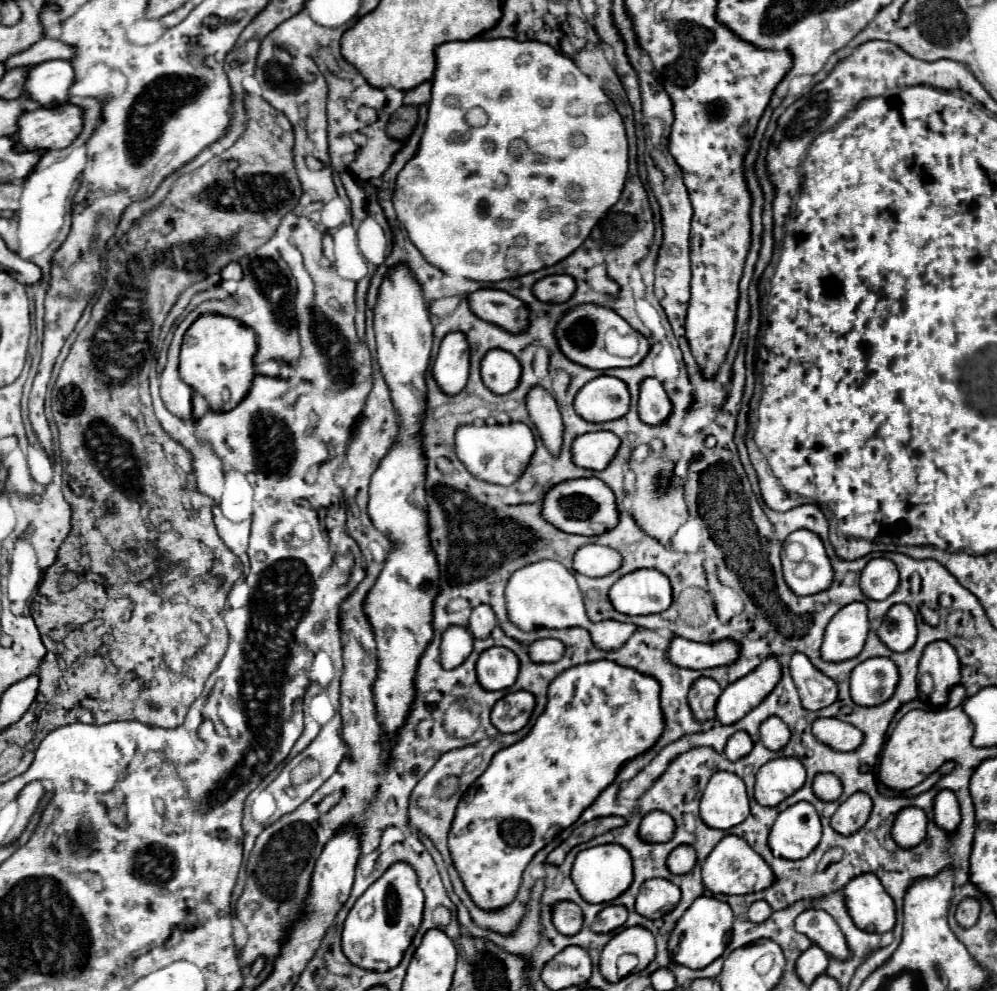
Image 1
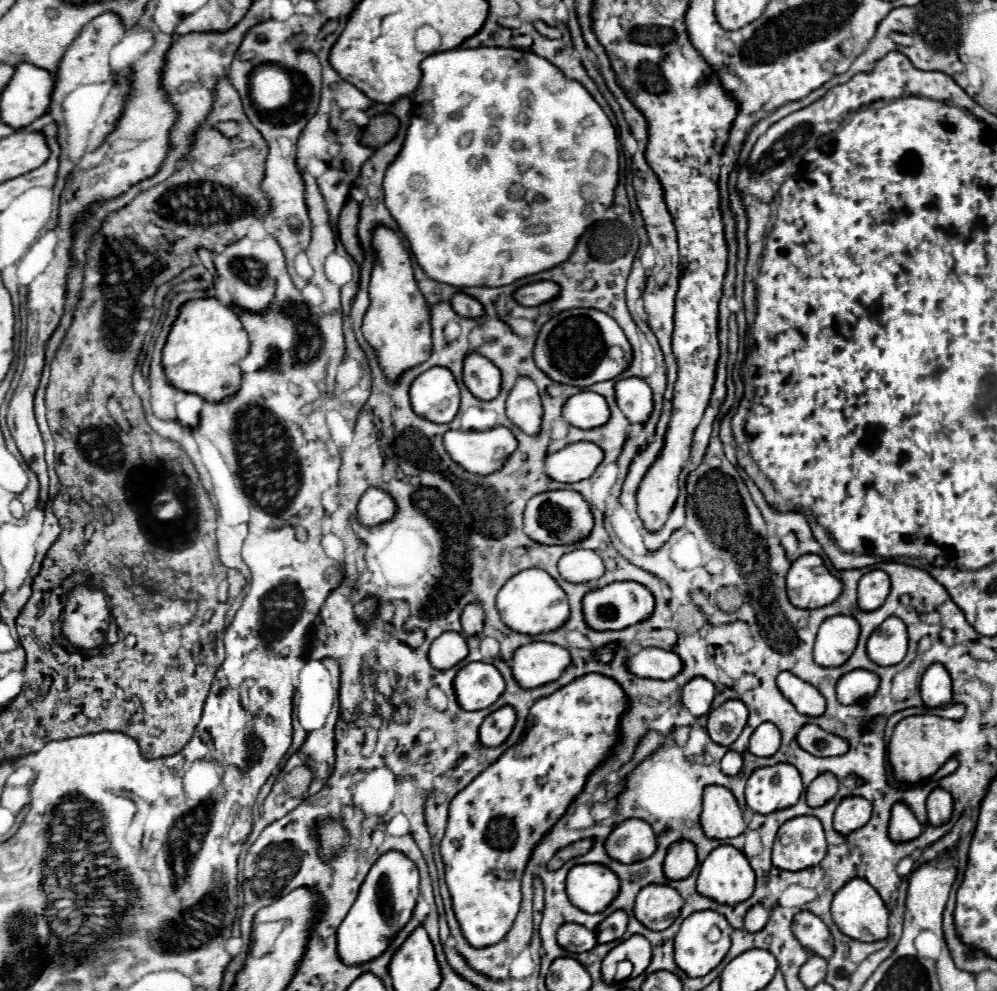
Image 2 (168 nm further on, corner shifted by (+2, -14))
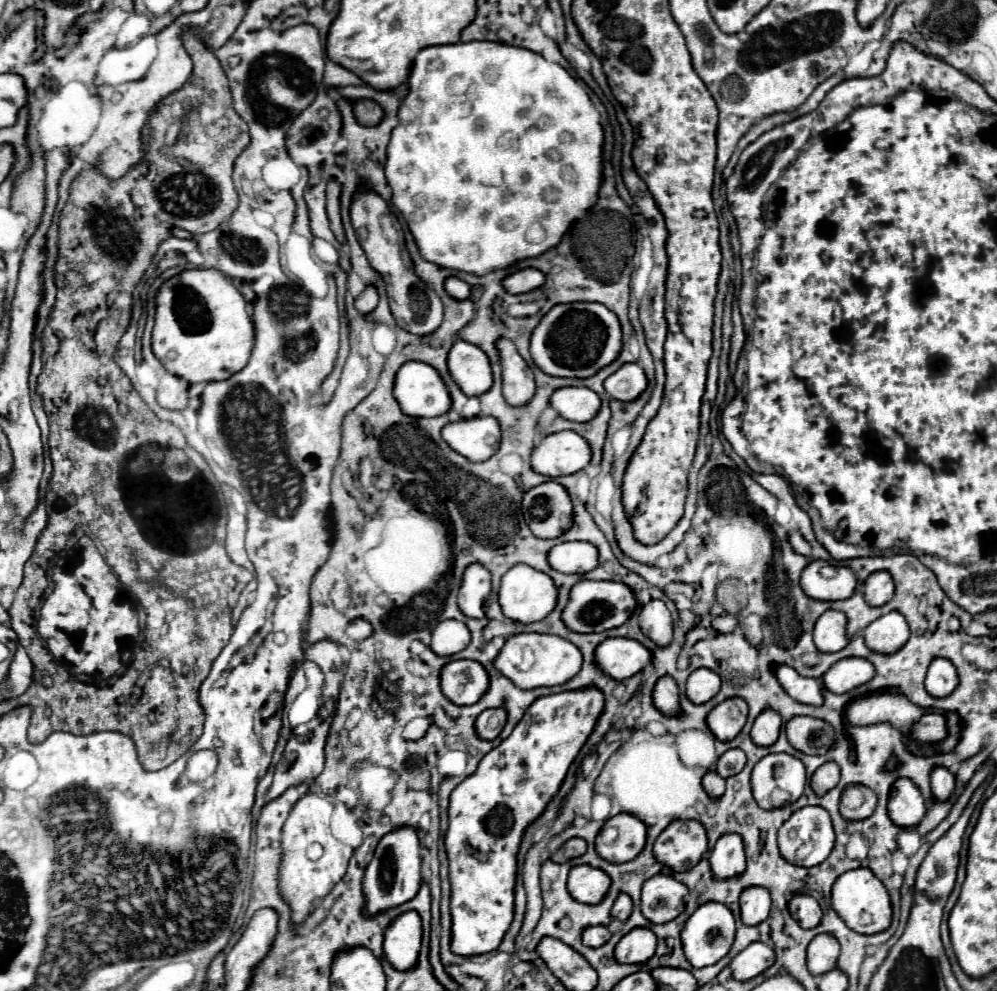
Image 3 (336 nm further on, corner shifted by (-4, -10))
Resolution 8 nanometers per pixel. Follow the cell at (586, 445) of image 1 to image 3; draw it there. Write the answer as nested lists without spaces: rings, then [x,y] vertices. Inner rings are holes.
[[[576,431],[546,435],[532,449],[532,469],[546,477],[570,475],[590,463],[590,445]]]

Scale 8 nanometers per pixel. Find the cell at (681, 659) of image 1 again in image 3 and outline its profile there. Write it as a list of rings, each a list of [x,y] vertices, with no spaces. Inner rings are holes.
[[[608,637],[594,651],[596,667],[614,681],[624,681],[646,665],[650,665],[650,651],[642,643],[626,637]]]

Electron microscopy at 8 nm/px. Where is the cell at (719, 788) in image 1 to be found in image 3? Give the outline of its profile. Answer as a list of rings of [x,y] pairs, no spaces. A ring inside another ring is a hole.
[[[708,771],[708,773],[702,777],[702,785],[704,785],[704,789],[706,789],[706,793],[708,793],[710,797],[720,797],[720,795],[724,793],[724,789],[726,789],[724,779],[722,779],[716,771]]]

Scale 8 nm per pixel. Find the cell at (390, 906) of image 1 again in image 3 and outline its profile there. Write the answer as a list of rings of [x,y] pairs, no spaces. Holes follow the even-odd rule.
[[[398,827],[390,833],[386,833],[376,851],[372,861],[366,867],[364,873],[364,881],[362,881],[362,889],[366,895],[366,911],[370,911],[370,915],[402,905],[406,901],[410,901],[422,883],[422,875],[420,875],[420,867],[422,867],[422,855],[420,855],[420,839],[414,827]]]

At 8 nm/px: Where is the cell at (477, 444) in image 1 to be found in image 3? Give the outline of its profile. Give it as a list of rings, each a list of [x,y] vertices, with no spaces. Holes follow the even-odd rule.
[[[478,415],[442,427],[442,439],[470,461],[486,461],[500,443],[500,427],[494,417]]]

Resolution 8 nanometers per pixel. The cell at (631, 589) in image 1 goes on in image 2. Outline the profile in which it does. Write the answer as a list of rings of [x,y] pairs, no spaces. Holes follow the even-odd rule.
[[[624,581],[624,583],[610,583],[608,587],[590,591],[584,597],[584,617],[588,619],[590,627],[596,627],[598,631],[604,629],[626,629],[630,625],[636,625],[640,621],[646,621],[654,613],[656,599],[652,591],[640,583]]]

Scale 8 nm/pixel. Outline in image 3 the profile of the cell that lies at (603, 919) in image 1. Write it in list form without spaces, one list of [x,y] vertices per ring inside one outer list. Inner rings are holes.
[[[620,893],[618,899],[614,901],[614,907],[612,907],[612,917],[620,919],[620,921],[626,921],[632,913],[632,899],[626,895],[626,893]]]

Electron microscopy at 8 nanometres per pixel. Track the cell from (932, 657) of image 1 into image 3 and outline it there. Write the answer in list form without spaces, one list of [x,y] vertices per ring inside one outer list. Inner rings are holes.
[[[936,657],[926,673],[926,681],[924,687],[932,697],[948,697],[956,687],[958,687],[958,673],[956,667],[952,665],[952,661],[944,659],[944,657]]]

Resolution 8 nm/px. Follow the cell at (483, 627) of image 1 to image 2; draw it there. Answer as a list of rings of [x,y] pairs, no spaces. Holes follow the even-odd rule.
[[[478,603],[468,605],[462,611],[462,629],[464,629],[464,635],[466,637],[474,637],[474,635],[482,633],[482,627],[484,627],[484,611],[482,611],[482,607]]]

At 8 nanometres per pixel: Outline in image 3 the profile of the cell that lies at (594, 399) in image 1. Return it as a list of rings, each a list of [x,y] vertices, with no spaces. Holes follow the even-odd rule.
[[[560,387],[550,395],[550,407],[568,421],[584,423],[598,413],[600,399],[586,387]]]

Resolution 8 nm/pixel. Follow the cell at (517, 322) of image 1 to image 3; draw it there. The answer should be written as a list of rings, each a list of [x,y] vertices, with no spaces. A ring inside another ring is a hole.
[[[448,277],[446,281],[444,281],[444,289],[448,291],[448,295],[452,295],[454,299],[468,299],[468,295],[470,295],[470,285],[468,283],[464,283],[462,279],[458,279],[458,277]]]

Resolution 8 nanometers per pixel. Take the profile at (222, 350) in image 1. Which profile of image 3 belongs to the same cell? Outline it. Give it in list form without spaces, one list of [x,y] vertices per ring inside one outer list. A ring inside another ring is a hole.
[[[186,269],[160,285],[156,293],[152,351],[170,373],[186,379],[188,383],[228,379],[248,363],[252,347],[254,325],[250,319],[248,303],[244,301],[234,281],[230,281],[224,273],[220,273],[218,269]]]

